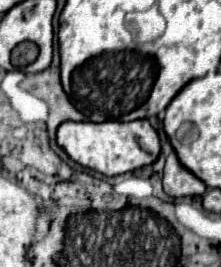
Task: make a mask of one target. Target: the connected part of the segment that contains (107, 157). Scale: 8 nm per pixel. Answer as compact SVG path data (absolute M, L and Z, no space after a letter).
M148 120L132 122L64 122L56 132L58 146L80 166L96 170L104 176L126 174L152 164L160 154L158 132Z

